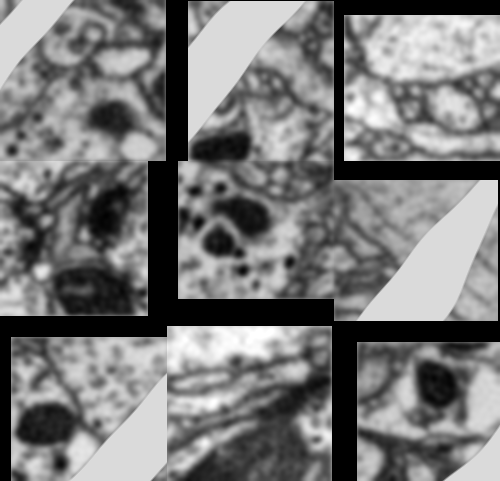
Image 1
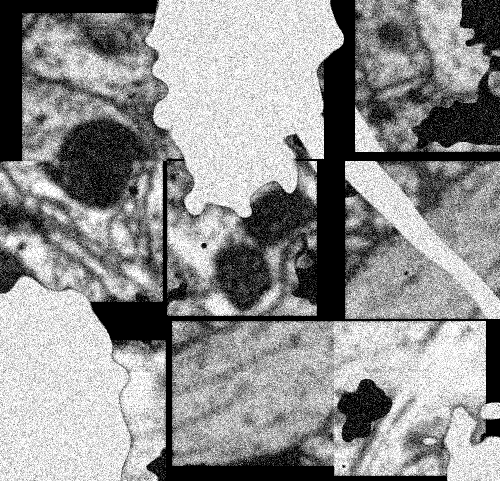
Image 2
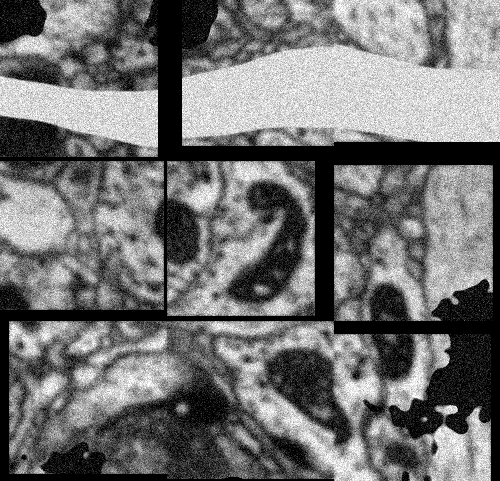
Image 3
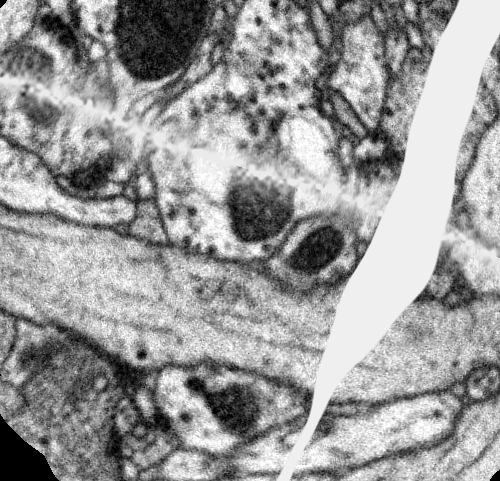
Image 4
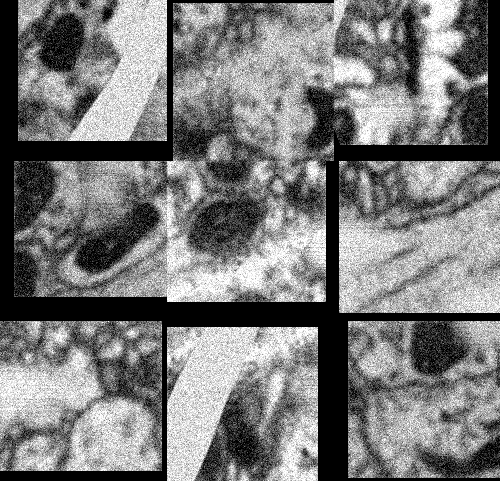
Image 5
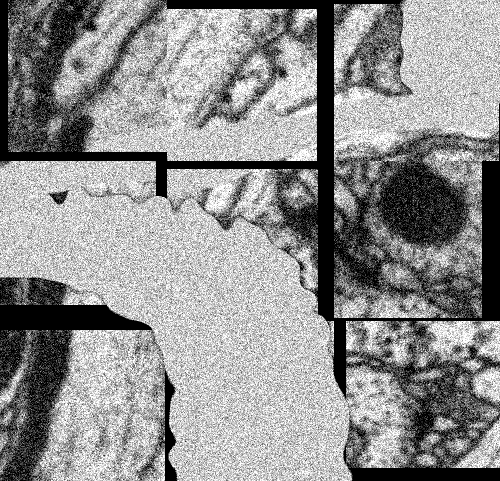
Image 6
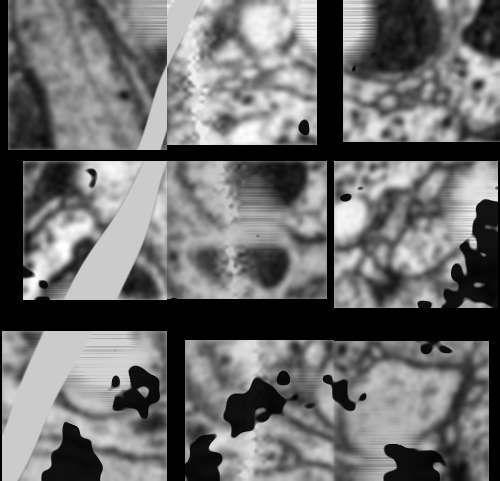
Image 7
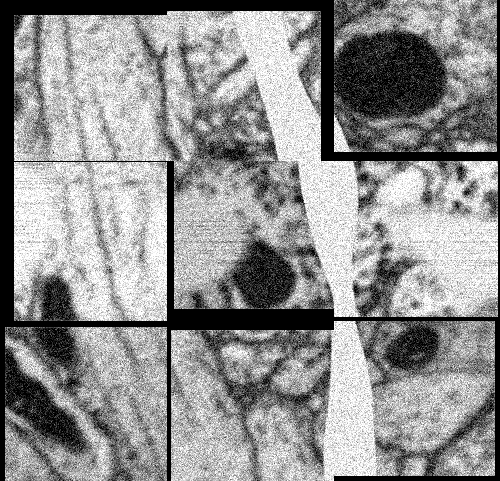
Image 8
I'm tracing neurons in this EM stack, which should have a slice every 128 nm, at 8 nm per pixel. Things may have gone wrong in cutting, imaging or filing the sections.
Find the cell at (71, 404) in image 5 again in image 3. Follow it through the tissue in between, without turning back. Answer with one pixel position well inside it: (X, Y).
(302, 10)

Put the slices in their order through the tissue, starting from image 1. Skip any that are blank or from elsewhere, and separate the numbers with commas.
1, 5, 3, 7, 4, 2, 8, 6

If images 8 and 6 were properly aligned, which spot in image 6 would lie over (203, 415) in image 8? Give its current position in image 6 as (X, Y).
(127, 378)

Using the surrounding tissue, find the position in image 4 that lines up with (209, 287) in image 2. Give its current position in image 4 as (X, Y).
(218, 206)

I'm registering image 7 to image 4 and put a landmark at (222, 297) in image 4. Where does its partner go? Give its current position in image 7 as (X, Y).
(167, 239)

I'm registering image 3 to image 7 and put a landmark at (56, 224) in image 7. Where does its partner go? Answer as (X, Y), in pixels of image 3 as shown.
(265, 416)

